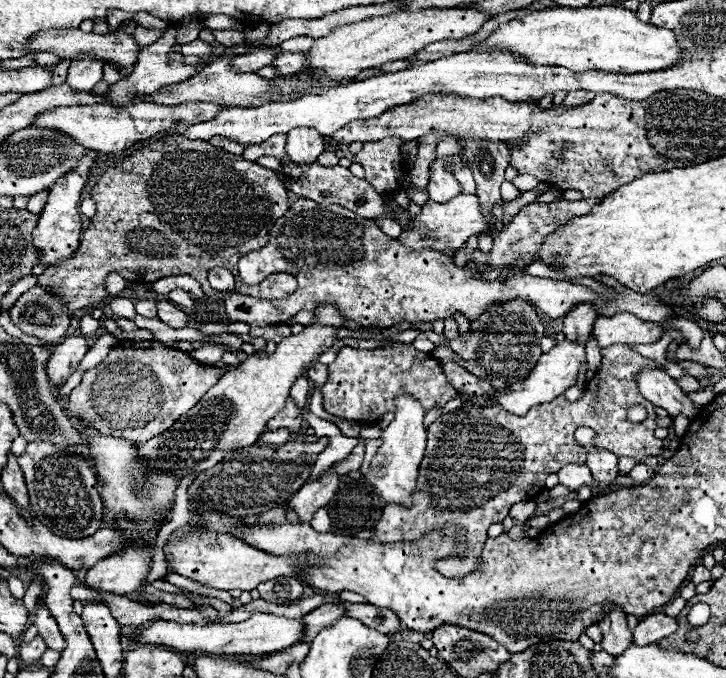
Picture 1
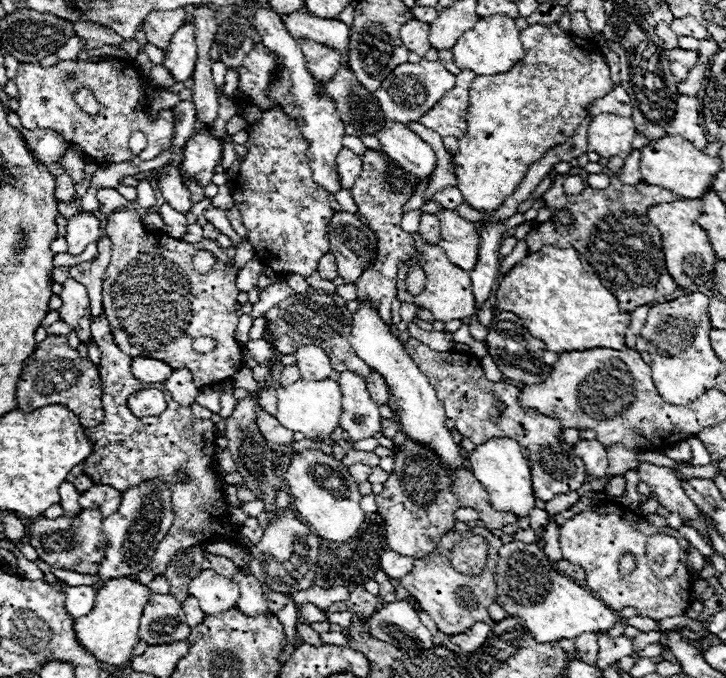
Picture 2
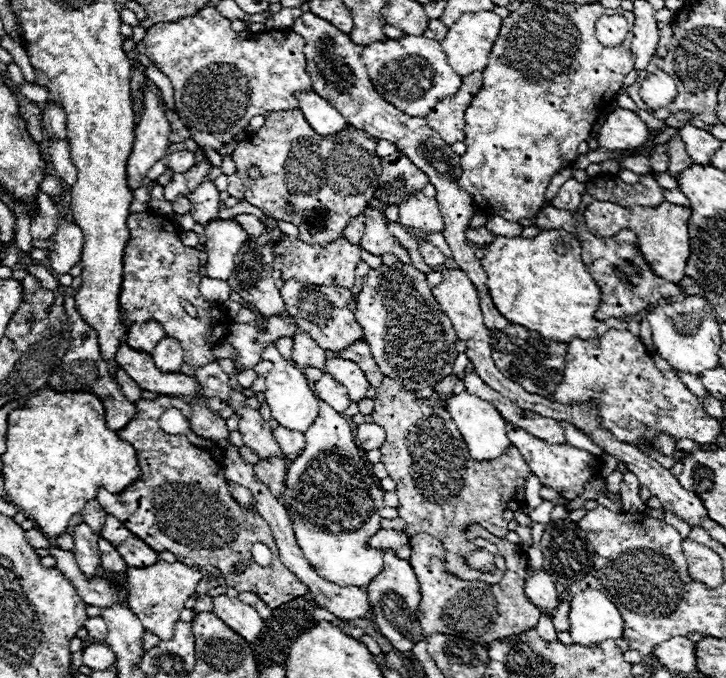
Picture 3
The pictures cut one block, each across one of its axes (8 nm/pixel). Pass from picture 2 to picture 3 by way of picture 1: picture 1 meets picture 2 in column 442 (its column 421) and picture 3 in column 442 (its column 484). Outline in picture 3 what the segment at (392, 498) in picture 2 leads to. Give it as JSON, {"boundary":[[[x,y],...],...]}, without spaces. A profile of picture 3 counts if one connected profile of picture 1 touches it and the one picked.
{"boundary":[[[384,378],[382,386],[376,388],[372,420],[386,428],[386,442],[380,448],[382,464],[386,466],[388,476],[398,484],[398,516],[408,522],[404,532],[408,536],[418,532],[438,536],[438,540],[446,544],[448,572],[460,576],[456,570],[456,545],[478,549],[460,530],[476,522],[494,536],[508,534],[508,522],[502,518],[502,512],[506,508],[516,512],[526,506],[522,498],[524,480],[530,474],[526,460],[514,446],[494,460],[474,460],[442,404],[436,404],[434,400],[416,400],[414,392],[404,390],[390,378]]]}

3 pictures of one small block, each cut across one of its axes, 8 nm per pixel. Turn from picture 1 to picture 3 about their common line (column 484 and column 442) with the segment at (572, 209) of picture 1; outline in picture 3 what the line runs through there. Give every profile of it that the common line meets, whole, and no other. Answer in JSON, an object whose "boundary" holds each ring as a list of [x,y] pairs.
{"boundary":[[[420,242],[420,254],[422,254],[424,262],[426,262],[430,268],[442,266],[442,264],[446,262],[444,254],[442,254],[434,244],[430,244],[430,242]]]}

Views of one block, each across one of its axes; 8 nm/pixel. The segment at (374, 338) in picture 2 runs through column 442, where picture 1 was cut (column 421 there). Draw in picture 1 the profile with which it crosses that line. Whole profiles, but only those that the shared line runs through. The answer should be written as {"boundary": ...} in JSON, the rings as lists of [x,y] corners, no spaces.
{"boundary":[[[412,396],[396,398],[396,418],[382,432],[384,444],[378,448],[376,456],[370,462],[368,472],[364,474],[366,482],[374,486],[374,490],[388,504],[400,504],[404,508],[412,504],[412,492],[418,480],[418,466],[426,450],[426,430],[422,426],[422,420],[424,420],[424,410],[420,408],[418,400],[414,400]]]}

